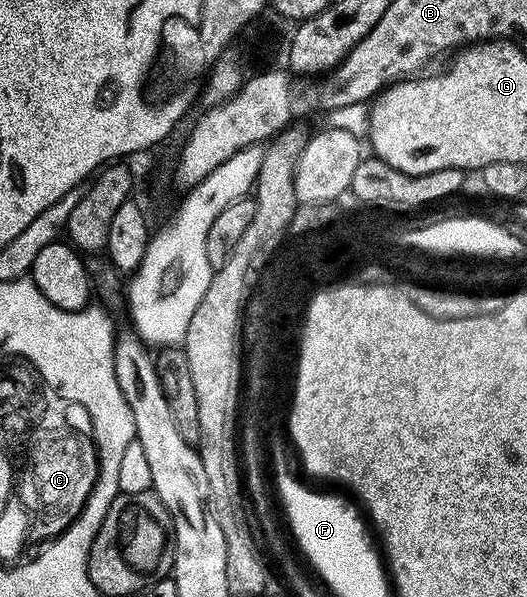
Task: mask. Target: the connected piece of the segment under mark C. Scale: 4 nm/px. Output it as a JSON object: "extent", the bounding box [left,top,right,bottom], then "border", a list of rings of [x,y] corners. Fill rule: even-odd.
{"extent":[19,427,97,539],"border":[[[73,427],[58,428],[57,437],[31,446],[25,457],[25,470],[19,473],[23,483],[19,501],[29,512],[28,520],[32,524],[34,538],[52,539],[58,533],[65,532],[66,527],[81,513],[97,481],[97,450],[93,438],[88,432],[77,431]]]}

